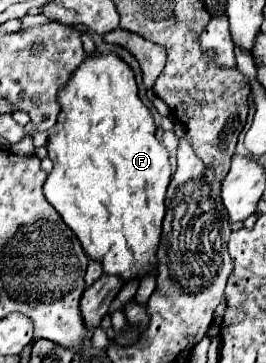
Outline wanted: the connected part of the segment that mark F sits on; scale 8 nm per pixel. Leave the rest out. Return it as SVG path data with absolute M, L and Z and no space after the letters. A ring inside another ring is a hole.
M90 55L84 59L84 63L78 67L78 71L72 73L68 85L60 91L58 95L60 101L60 115L58 115L58 123L54 125L54 133L48 139L48 157L54 163L52 173L48 175L46 183L44 183L44 195L48 199L48 203L52 203L52 207L60 213L60 217L66 221L66 225L74 231L74 235L78 237L82 249L86 251L88 259L92 261L100 261L104 273L108 275L122 275L122 281L132 281L132 279L142 279L148 273L156 273L156 249L160 243L160 233L162 233L162 219L166 213L164 207L164 195L166 195L166 187L170 183L170 161L168 161L168 153L164 149L164 145L154 137L156 133L156 125L154 119L150 115L150 111L146 109L146 105L140 101L138 97L138 87L136 87L136 79L132 69L116 55Z

